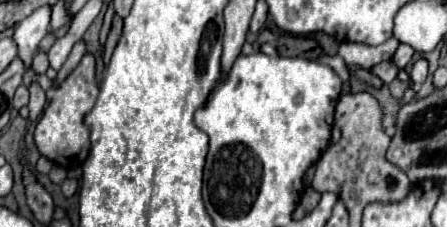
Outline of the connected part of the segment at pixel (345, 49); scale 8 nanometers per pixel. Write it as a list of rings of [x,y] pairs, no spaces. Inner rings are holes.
[[[389,38],[389,40],[385,40],[379,46],[367,46],[367,44],[357,44],[357,42],[343,42],[339,46],[339,56],[345,60],[345,64],[373,68],[373,66],[377,66],[381,62],[391,60],[397,48],[399,48],[399,42],[395,38]]]

